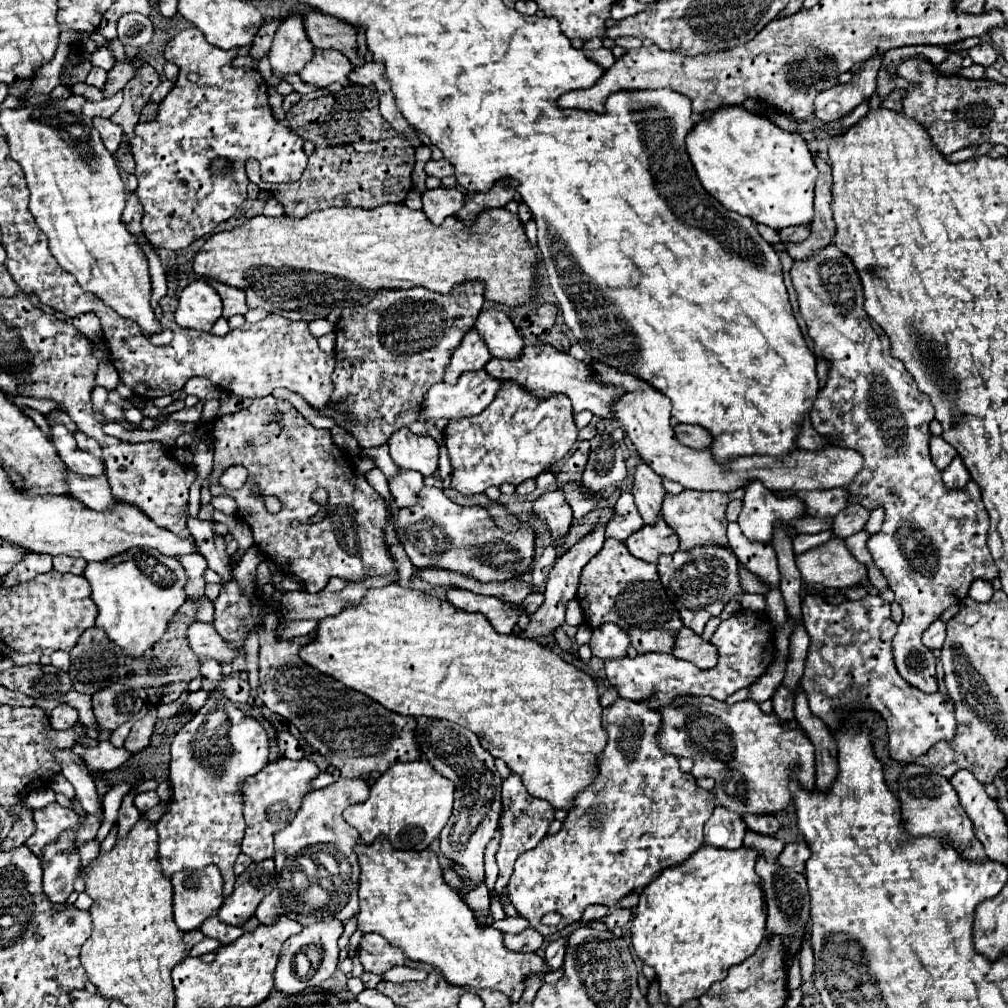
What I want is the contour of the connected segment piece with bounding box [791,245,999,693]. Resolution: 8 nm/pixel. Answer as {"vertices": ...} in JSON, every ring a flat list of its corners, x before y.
{"vertices":[[829,245,829,249,823,249,821,253,813,255,813,257,807,259,807,261,795,261,795,265,793,265,793,269,791,269,791,279,793,279,795,291,799,293,801,315,803,315,803,319,805,319,807,327,809,327,811,339,815,341,815,355,825,357,825,359,831,363,829,381,827,381,827,385,819,391,819,395,817,395,817,399,815,399,815,403,813,403,813,409,811,409,811,413,809,413,811,423,813,423,815,431,817,431,821,437,827,439,827,445,837,445,837,447,855,449,857,453,863,455,863,467,861,467,861,471,859,471,857,477,849,483,849,487,845,487,847,493,849,493,849,503,859,503,859,505,863,505,863,507,869,509,869,511,873,511,873,509,877,509,877,507,883,507,883,509,885,509,883,527,881,527,879,533,873,535,873,539,867,541,867,547,869,547,869,551,871,551,871,555,873,555,875,565,883,571,883,575,885,575,885,579,887,579,887,583,889,583,889,589,895,593,895,601,897,601,897,603,901,605,901,609,903,609,903,621,901,621,899,631,897,631,897,635,895,635,895,639,893,639,893,661,895,661,895,667,897,667,899,675,901,675,909,685,913,685,915,689,919,689,919,691,923,691,923,693,935,693,935,691,937,691,935,655,933,655,931,649,927,649,927,647,921,643,921,635,925,633,925,629,927,629,933,621,937,621,937,619,941,617,941,613,943,613,947,607,951,607,951,605,955,605,955,603,961,603,961,601,969,595,969,587,971,587,971,583,973,583,975,579,993,581,995,577,999,577,999,571,997,571,997,567,995,567,995,563,993,563,993,557,991,557,991,553,989,553,989,549,987,549,989,517,987,517,987,509,985,509,985,505,983,505,983,501,981,501,981,491,979,491,979,487,975,485,975,481,969,481,963,489,953,489,953,491,947,489,947,487,943,485,943,481,941,481,941,471,933,465,931,455,929,455,929,439,931,439,929,423,933,421,933,413,935,413,935,411,933,411,933,405,931,405,929,397,917,389,917,383,911,379,911,375,907,373,905,365,903,365,899,359,895,359,895,357,891,355,891,351,889,351,889,339,887,339,885,331,883,331,883,329,865,313,865,309,863,309,863,287,861,287,861,279,857,277,857,271,855,271,853,261,851,261,849,257,845,257,835,245]]}

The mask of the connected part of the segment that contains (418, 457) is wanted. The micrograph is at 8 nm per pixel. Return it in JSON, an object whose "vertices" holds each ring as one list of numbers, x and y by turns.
{"vertices":[[407,427,399,429,389,439,391,459,399,469,419,471,431,477,439,469,439,445,433,437,417,437]]}

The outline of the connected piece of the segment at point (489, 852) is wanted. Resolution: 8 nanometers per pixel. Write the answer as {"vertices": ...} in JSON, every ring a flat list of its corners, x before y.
{"vertices":[[497,833,493,837,493,841,489,841,487,849,485,849,485,884,489,890,490,896,493,893,497,875,499,875,499,867,495,863,495,853,499,849,499,841,501,841,501,833]]}

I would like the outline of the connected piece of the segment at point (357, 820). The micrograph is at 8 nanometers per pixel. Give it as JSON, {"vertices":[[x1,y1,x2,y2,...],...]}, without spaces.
{"vertices":[[419,759,413,763,395,763,371,785,369,799,347,807,343,817,359,831,367,845,373,843,375,837,383,835,395,849,425,851,439,837,451,817,453,793,453,781,437,773,429,761]]}

